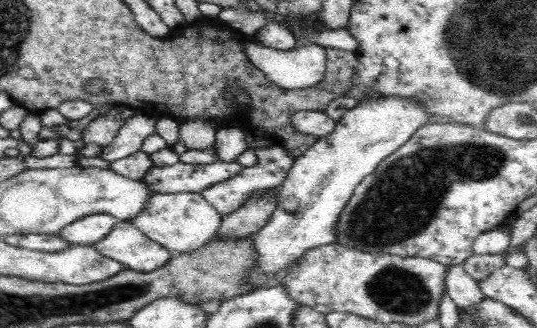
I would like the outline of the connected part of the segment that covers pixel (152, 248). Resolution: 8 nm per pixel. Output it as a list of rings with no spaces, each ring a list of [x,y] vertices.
[[[118,221],[101,241],[89,244],[101,255],[120,261],[127,268],[150,272],[163,267],[173,253],[147,238],[133,222]]]

